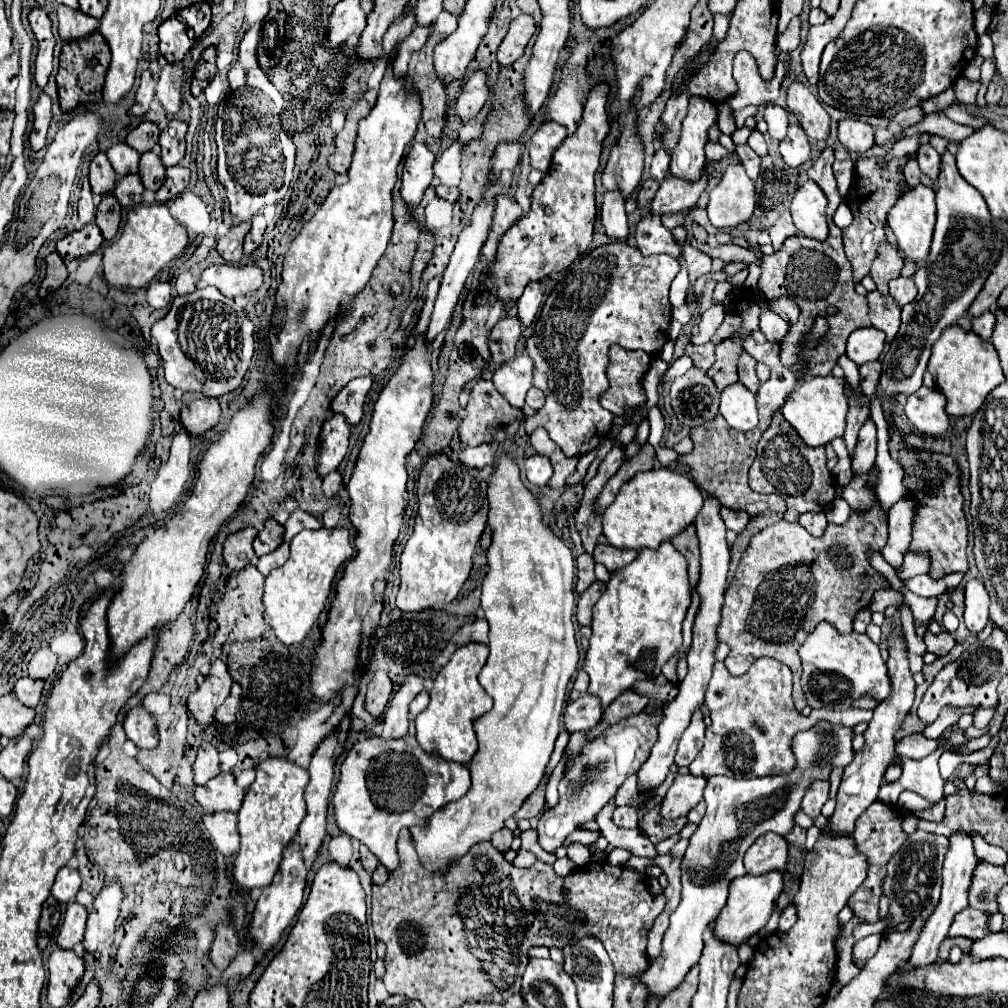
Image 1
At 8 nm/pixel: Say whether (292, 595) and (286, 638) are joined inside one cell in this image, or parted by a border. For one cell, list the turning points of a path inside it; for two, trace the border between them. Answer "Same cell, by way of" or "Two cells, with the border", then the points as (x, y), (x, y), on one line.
Same cell, by way of (290, 617)

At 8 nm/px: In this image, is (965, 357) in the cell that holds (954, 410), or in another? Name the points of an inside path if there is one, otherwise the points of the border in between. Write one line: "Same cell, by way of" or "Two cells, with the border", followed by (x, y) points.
Same cell, by way of (957, 381)

